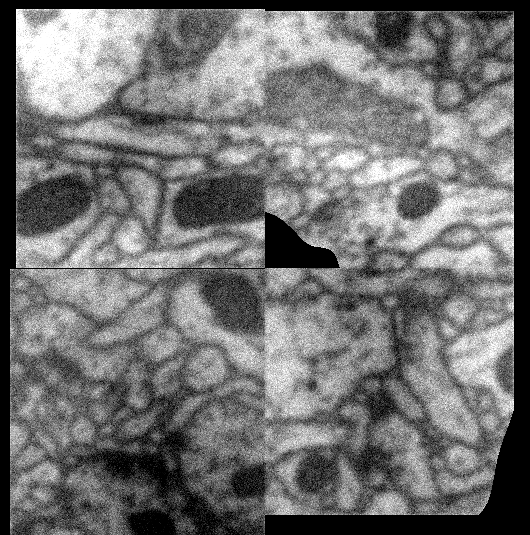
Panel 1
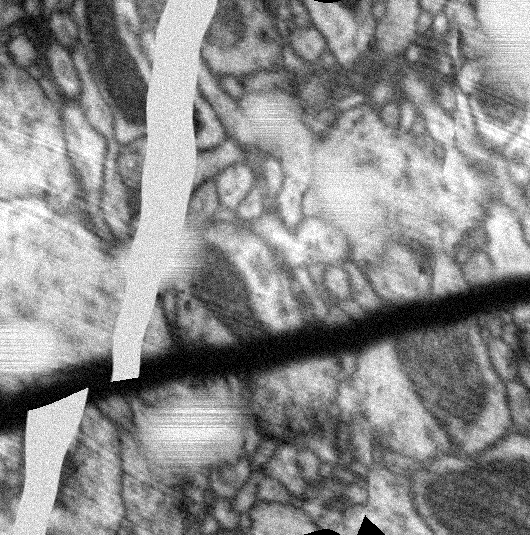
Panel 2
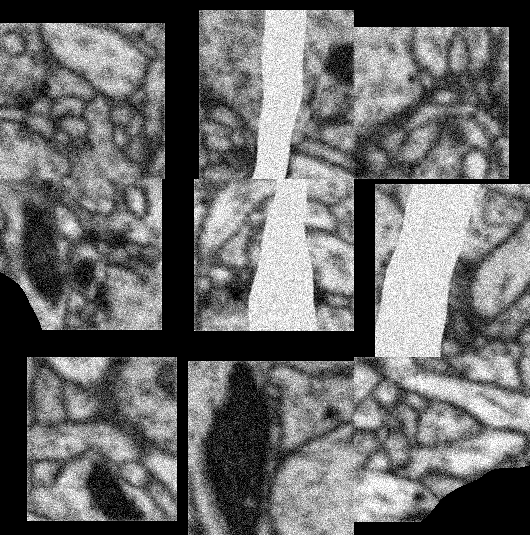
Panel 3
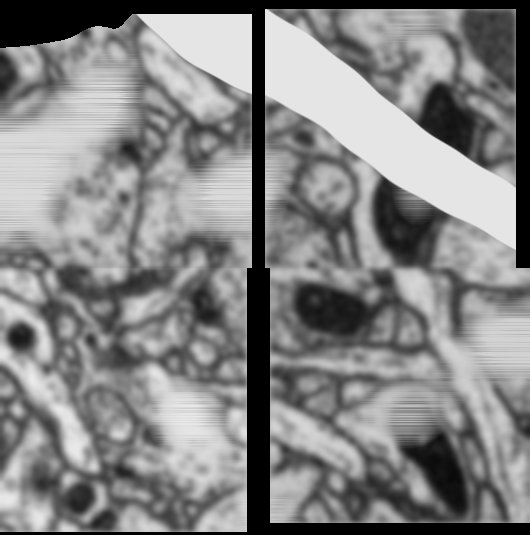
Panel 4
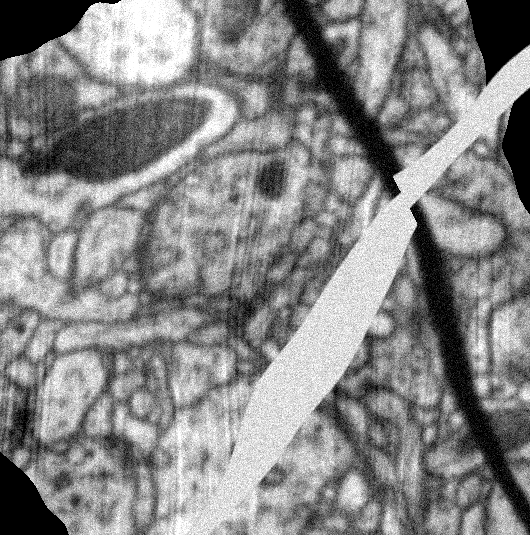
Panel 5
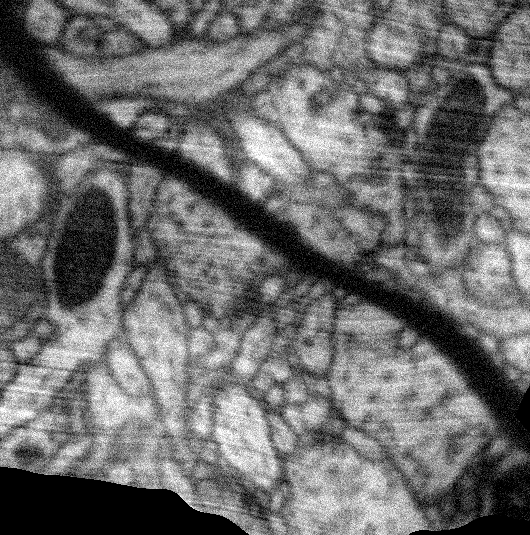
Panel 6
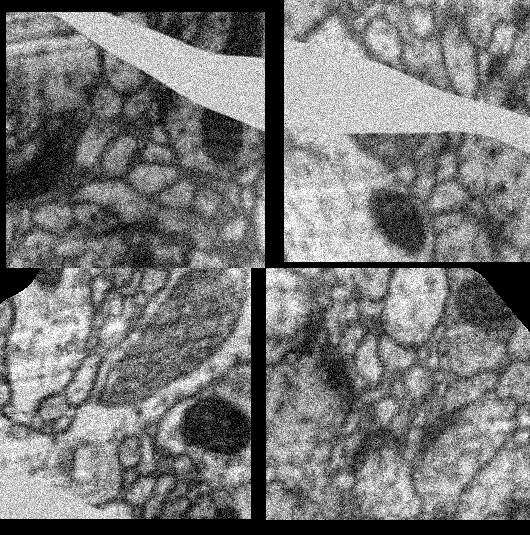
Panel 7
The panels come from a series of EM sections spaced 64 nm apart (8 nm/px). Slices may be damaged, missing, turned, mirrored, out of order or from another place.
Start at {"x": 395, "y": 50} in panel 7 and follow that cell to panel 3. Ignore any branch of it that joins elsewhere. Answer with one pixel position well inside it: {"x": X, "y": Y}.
{"x": 327, "y": 262}

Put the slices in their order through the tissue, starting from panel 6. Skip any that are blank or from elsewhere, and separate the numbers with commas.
6, 5, 3, 4, 1, 2, 7

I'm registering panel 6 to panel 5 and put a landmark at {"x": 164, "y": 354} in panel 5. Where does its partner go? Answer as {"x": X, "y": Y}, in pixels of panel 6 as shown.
{"x": 280, "y": 346}

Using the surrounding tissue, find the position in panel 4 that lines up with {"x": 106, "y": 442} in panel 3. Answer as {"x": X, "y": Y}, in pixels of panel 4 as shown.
{"x": 431, "y": 364}

